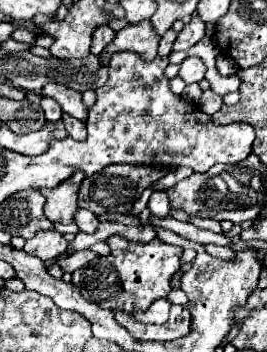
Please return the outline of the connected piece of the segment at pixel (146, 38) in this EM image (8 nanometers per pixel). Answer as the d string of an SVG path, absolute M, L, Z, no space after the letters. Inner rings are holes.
M147 19L147 21L129 25L129 27L117 31L115 41L109 43L109 47L105 49L101 59L103 59L103 63L109 63L109 59L115 51L135 51L143 59L151 61L157 57L159 41L161 41L161 37L155 33L155 29L151 29L151 21Z

